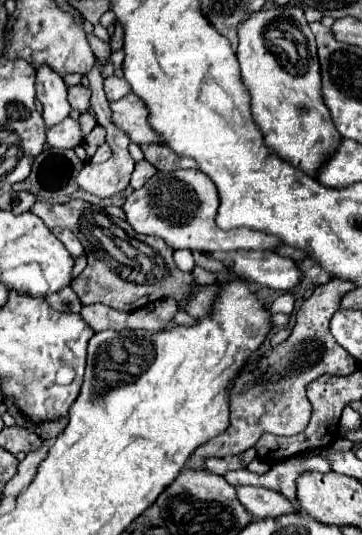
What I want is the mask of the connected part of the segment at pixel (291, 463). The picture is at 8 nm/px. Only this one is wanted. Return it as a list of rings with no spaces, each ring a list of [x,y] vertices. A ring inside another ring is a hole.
[[[314,454],[312,458],[298,458],[298,460],[286,460],[276,466],[268,474],[254,474],[246,468],[228,472],[224,478],[228,484],[244,484],[244,486],[266,486],[282,492],[286,498],[296,500],[296,480],[306,472],[328,472],[330,464],[322,454]]]

